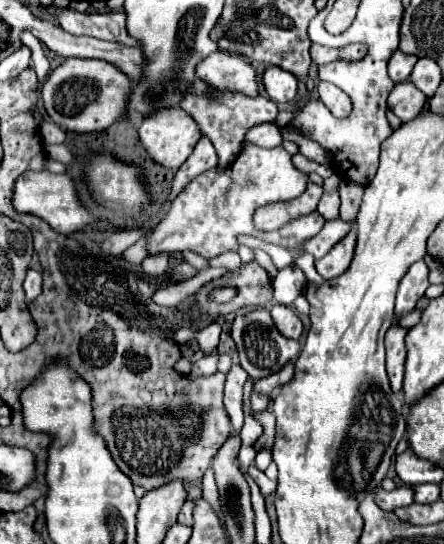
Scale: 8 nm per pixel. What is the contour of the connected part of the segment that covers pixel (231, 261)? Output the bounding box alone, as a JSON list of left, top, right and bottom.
[210,253,242,271]

